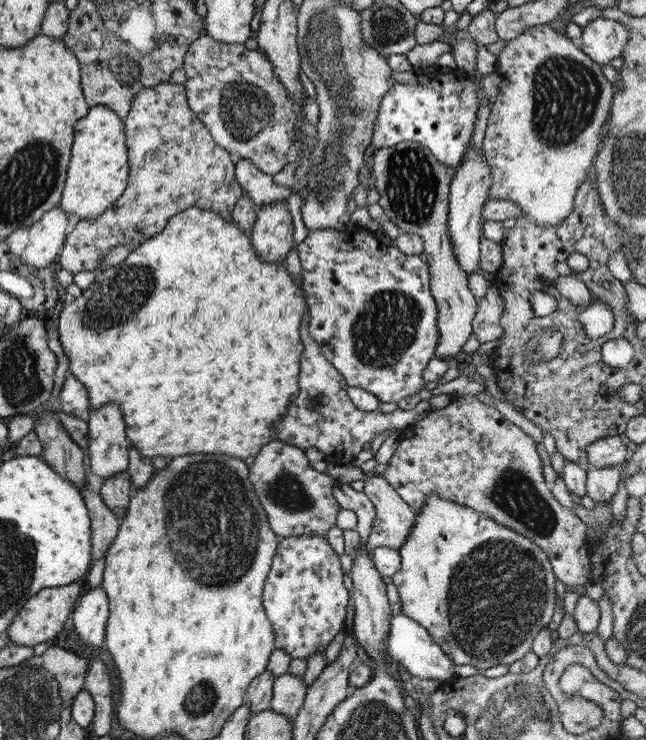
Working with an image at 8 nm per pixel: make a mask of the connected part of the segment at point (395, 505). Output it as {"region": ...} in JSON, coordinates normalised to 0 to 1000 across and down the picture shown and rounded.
{"region":[[[590,643],[563,645],[560,665],[576,678],[580,701],[568,726],[567,743],[599,739],[615,743],[636,719],[644,693]]]}

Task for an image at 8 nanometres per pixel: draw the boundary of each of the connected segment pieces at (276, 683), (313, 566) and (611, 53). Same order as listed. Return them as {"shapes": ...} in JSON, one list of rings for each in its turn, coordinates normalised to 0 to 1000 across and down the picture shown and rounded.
{"shapes":[[[[443,908],[424,915],[415,957],[452,973],[466,957],[472,939],[474,924],[467,915]]],[[[500,724],[432,726],[406,797],[406,818],[423,850],[424,876],[440,878],[450,891],[478,892],[481,882],[500,884],[519,857],[534,849],[531,839],[540,803],[531,793],[529,776],[525,750]]],[[[924,23],[901,38],[890,58],[912,81],[932,89],[960,77],[972,49],[974,39],[963,30]]]]}

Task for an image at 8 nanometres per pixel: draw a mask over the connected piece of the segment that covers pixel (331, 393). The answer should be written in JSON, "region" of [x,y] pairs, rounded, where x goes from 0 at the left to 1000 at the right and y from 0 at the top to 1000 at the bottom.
{"region":[[[474,412],[474,424],[471,424],[471,428],[467,430],[467,438],[464,442],[464,458],[466,458],[466,462],[469,464],[469,473],[467,473],[466,481],[463,482],[463,489],[461,489],[463,491],[463,505],[460,512],[461,527],[455,541],[447,546],[444,555],[441,557],[441,561],[432,568],[432,572],[424,578],[424,584],[426,584],[424,589],[426,592],[433,595],[432,597],[446,599],[449,603],[457,603],[458,605],[469,607],[469,608],[478,604],[485,604],[491,607],[494,611],[500,612],[502,616],[515,616],[515,619],[519,619],[522,624],[528,624],[528,627],[534,627],[534,624],[543,626],[543,622],[546,623],[551,619],[550,614],[554,614],[556,611],[559,611],[559,608],[562,608],[562,600],[565,600],[567,597],[568,600],[574,599],[574,595],[580,592],[582,586],[590,586],[590,584],[596,584],[602,580],[613,580],[621,582],[627,577],[649,570],[649,568],[655,566],[659,562],[661,555],[664,555],[666,553],[666,547],[663,546],[661,541],[658,542],[652,541],[649,545],[644,546],[639,554],[615,553],[610,557],[605,557],[604,559],[593,559],[593,557],[582,557],[582,555],[559,557],[559,554],[553,554],[553,551],[546,549],[543,543],[540,543],[540,538],[537,538],[537,532],[536,532],[537,523],[533,522],[531,509],[519,500],[519,497],[515,497],[515,493],[512,493],[511,489],[506,489],[506,485],[497,478],[494,466],[486,462],[486,459],[480,455],[480,451],[474,446],[477,441],[477,435],[478,435],[478,426],[475,423],[475,412]]]}

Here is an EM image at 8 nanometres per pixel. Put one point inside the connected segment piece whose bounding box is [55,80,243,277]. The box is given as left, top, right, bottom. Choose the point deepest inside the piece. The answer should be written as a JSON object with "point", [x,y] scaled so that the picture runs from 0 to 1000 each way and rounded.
{"point":[268,220]}

